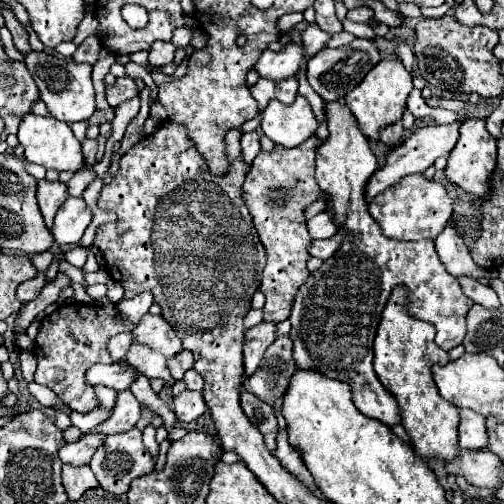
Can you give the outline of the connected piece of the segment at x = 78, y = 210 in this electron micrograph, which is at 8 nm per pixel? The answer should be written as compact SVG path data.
M68 198L56 218L54 218L54 226L52 226L52 234L56 238L56 244L62 248L66 244L76 244L80 242L84 230L88 228L88 224L92 222L92 212L86 206L84 198Z

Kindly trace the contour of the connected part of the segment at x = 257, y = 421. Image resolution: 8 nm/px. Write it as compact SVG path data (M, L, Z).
M246 390L240 394L240 404L242 404L244 414L250 418L250 422L254 426L258 426L258 430L264 434L266 446L270 450L274 450L276 448L276 434L278 434L278 422L276 422L274 410Z

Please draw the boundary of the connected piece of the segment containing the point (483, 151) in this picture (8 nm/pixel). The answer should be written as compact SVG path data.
M464 118L460 124L460 138L456 148L448 156L446 164L446 178L464 188L468 194L474 194L478 198L484 198L488 192L488 176L492 174L492 168L496 166L496 138L492 138L486 130L484 118Z

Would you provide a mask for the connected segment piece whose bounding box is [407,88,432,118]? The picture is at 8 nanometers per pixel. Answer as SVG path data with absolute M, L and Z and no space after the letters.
M416 88L410 92L407 98L407 108L416 118L418 118L418 116L430 116L430 110L432 110L432 108L424 102L420 90L416 90Z

